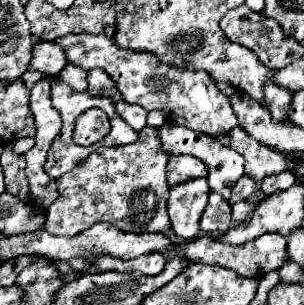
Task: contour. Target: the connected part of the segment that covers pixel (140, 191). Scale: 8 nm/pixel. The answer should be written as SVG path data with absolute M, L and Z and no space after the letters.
M144 127L132 145L98 147L88 159L58 179L60 197L48 207L44 229L52 235L78 235L86 227L108 221L120 231L166 233L170 219L166 213L168 153L160 149L160 137L154 127Z

